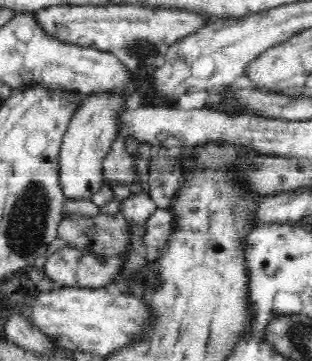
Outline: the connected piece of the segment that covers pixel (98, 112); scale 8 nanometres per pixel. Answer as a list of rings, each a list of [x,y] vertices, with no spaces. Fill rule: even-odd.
[[[93,95],[88,96],[83,107],[72,116],[59,155],[59,182],[66,200],[90,201],[90,197],[106,184],[103,159],[108,155],[112,143],[119,134],[117,111],[122,108],[126,108],[126,101],[120,96]]]

